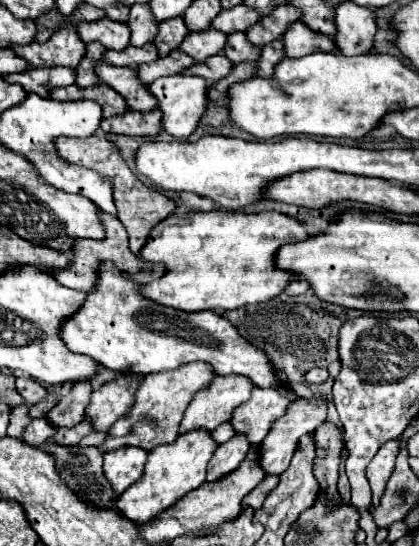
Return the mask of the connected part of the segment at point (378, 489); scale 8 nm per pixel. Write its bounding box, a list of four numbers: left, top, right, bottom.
[367,438,399,512]

